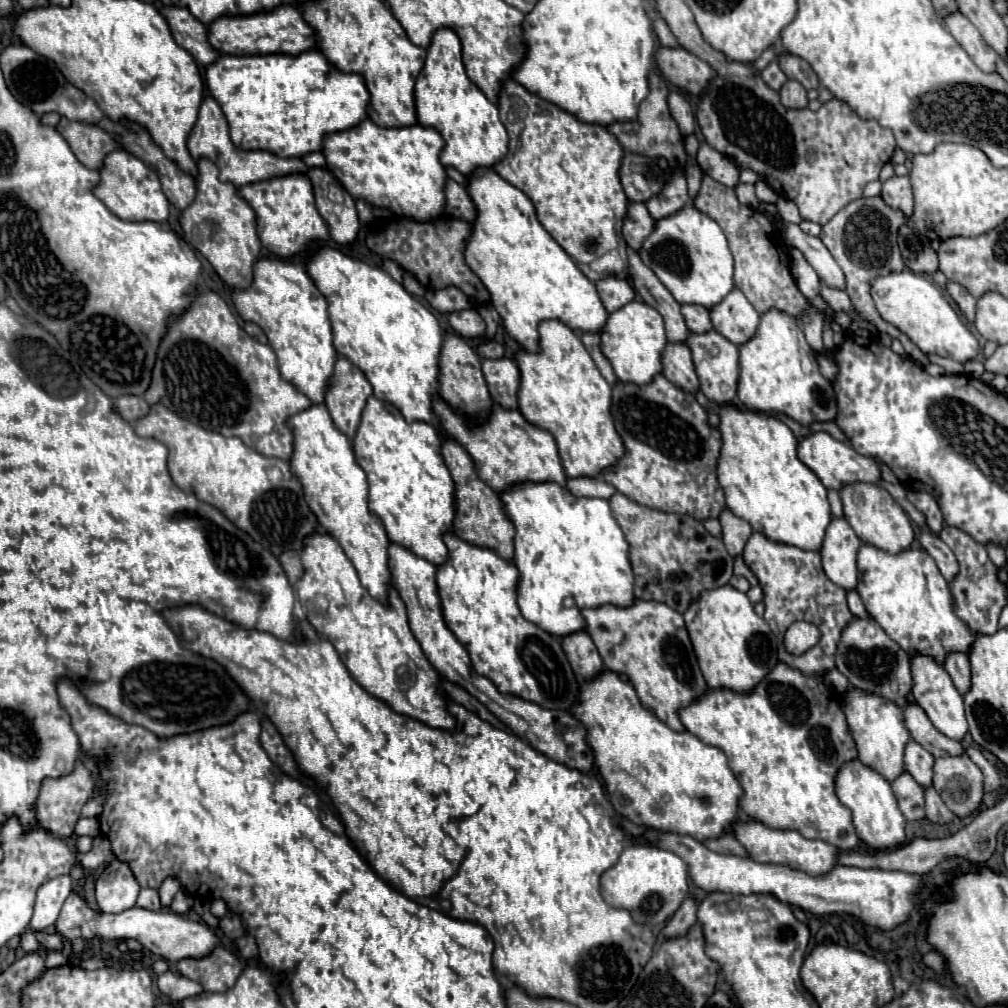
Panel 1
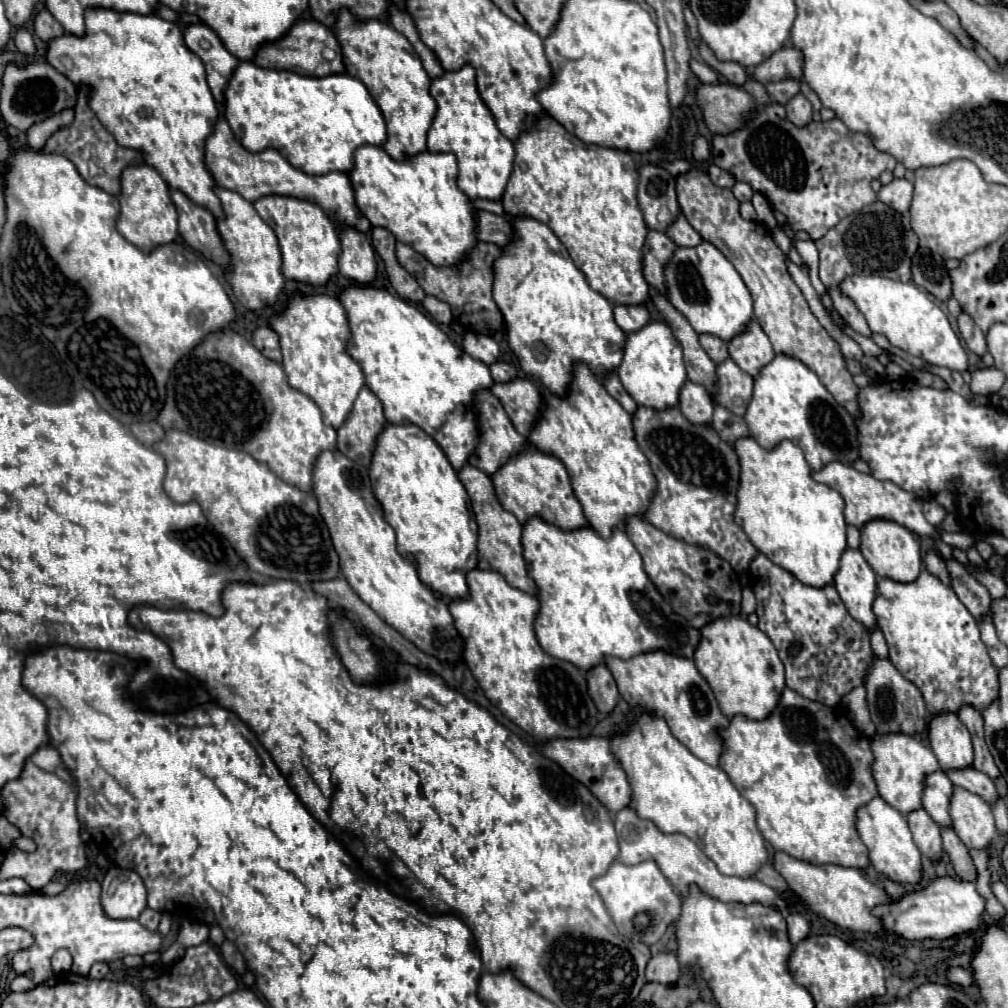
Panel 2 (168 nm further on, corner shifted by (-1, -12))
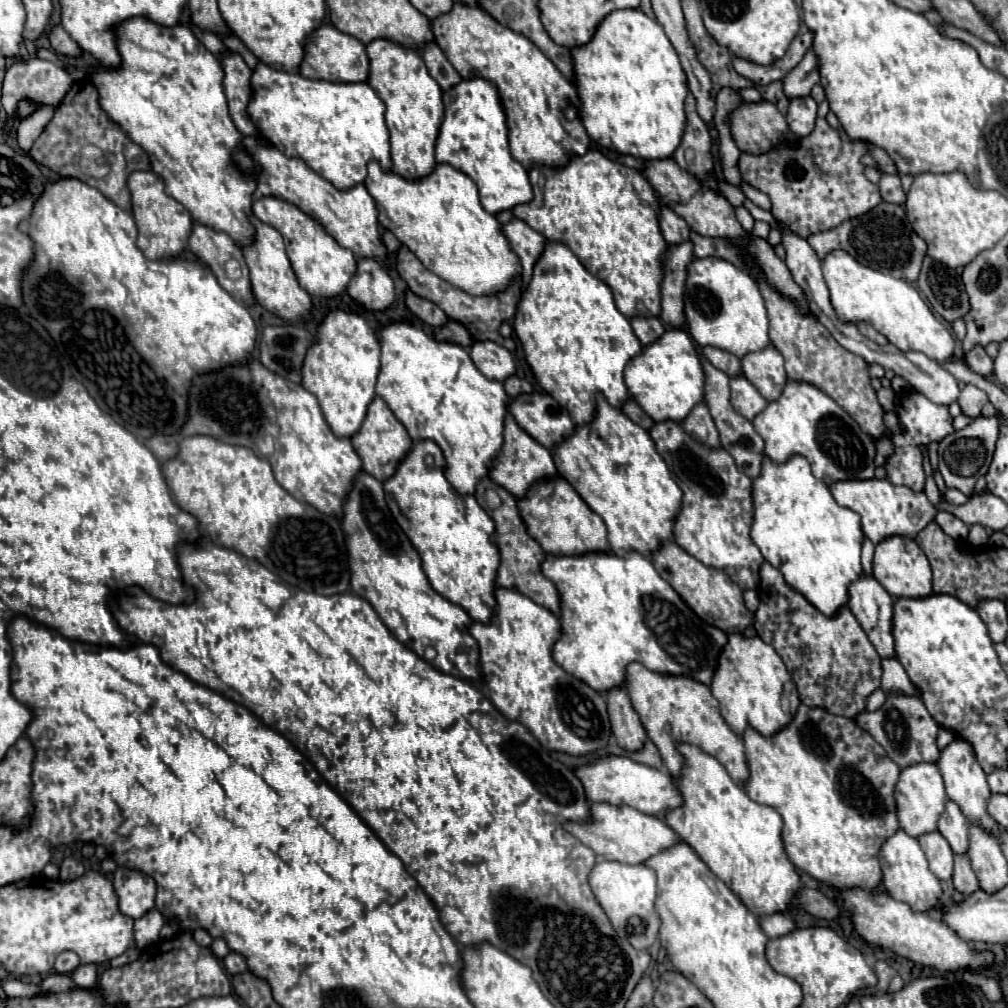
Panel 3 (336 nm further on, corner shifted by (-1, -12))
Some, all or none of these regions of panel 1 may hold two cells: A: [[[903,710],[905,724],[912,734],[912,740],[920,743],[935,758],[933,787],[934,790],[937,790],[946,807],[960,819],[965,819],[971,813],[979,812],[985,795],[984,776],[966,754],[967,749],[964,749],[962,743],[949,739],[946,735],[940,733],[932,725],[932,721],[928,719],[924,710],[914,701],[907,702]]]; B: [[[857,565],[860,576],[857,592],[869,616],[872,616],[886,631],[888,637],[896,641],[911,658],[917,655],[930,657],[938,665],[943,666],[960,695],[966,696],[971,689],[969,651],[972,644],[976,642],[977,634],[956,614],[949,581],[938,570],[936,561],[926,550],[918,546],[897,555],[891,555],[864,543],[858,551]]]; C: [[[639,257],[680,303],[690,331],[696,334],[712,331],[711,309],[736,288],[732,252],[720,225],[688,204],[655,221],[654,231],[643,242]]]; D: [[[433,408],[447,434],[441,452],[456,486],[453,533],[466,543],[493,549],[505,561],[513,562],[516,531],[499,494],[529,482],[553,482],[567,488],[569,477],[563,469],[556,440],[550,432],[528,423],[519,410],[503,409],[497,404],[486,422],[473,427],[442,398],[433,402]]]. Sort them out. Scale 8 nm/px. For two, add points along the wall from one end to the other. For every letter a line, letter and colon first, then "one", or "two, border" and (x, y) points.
A: two, border (965, 754), (950, 755), (935, 758)
B: two, border (968, 656), (963, 652), (952, 652), (944, 660), (943, 666)
C: two, border (680, 305), (701, 304), (710, 310)
D: two, border (447, 438), (453, 438), (467, 452), (473, 461), (477, 476), (498, 494)

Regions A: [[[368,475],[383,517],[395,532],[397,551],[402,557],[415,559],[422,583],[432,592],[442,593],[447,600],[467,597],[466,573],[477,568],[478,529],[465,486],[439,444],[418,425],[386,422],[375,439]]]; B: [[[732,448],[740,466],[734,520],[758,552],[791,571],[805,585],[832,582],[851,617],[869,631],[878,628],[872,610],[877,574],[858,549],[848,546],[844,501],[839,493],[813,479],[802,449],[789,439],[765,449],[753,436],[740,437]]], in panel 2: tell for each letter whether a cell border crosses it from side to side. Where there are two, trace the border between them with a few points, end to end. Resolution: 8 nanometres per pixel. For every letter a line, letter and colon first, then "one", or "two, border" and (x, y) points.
A: one
B: two, border (847, 545), (842, 550), (832, 581)

